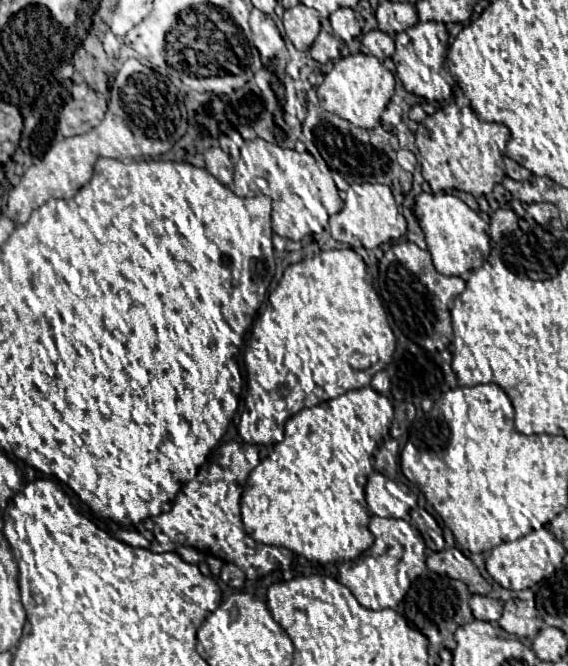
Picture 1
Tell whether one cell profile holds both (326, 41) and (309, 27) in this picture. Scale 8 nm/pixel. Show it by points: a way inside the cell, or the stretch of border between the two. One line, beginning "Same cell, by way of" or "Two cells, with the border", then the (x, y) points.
Two cells, with the border (308, 52), (309, 48), (311, 48), (311, 44), (315, 42), (315, 38), (317, 38), (320, 29), (324, 25)

